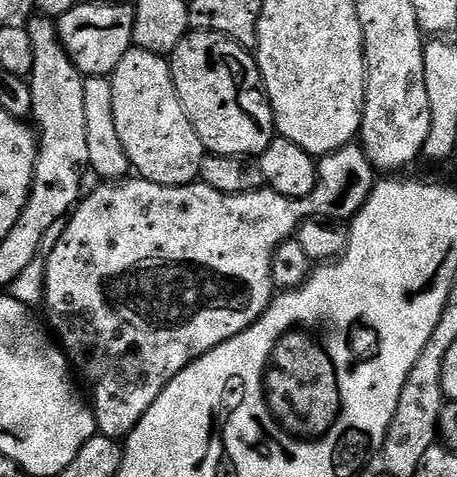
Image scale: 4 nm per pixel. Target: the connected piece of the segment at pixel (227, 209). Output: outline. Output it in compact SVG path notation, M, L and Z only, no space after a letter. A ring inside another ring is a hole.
M352 143L337 151L327 153L324 157L318 158L317 164L319 178L313 191L309 191L309 195L304 197L282 197L277 191L266 187L252 193L229 195L202 183L162 185L142 179L134 179L135 181L127 179L122 183L99 183L92 193L90 190L75 206L73 212L66 218L67 226L61 239L57 239L57 247L53 247L53 251L46 254L47 270L45 271L43 305L45 310L47 309L46 324L57 338L63 352L67 354L67 360L78 372L80 369L84 379L91 384L89 401L95 410L95 423L102 436L126 438L127 434L132 433L137 427L145 411L149 411L149 407L157 403L161 391L169 387L169 383L178 373L188 369L201 355L241 335L241 331L245 331L259 319L259 316L270 307L271 299L277 293L273 283L273 255L281 243L292 240L298 234L299 224L302 221L307 221L311 217L322 217L343 223L359 214L377 180L377 170L371 164L369 155L363 149L362 144Z

